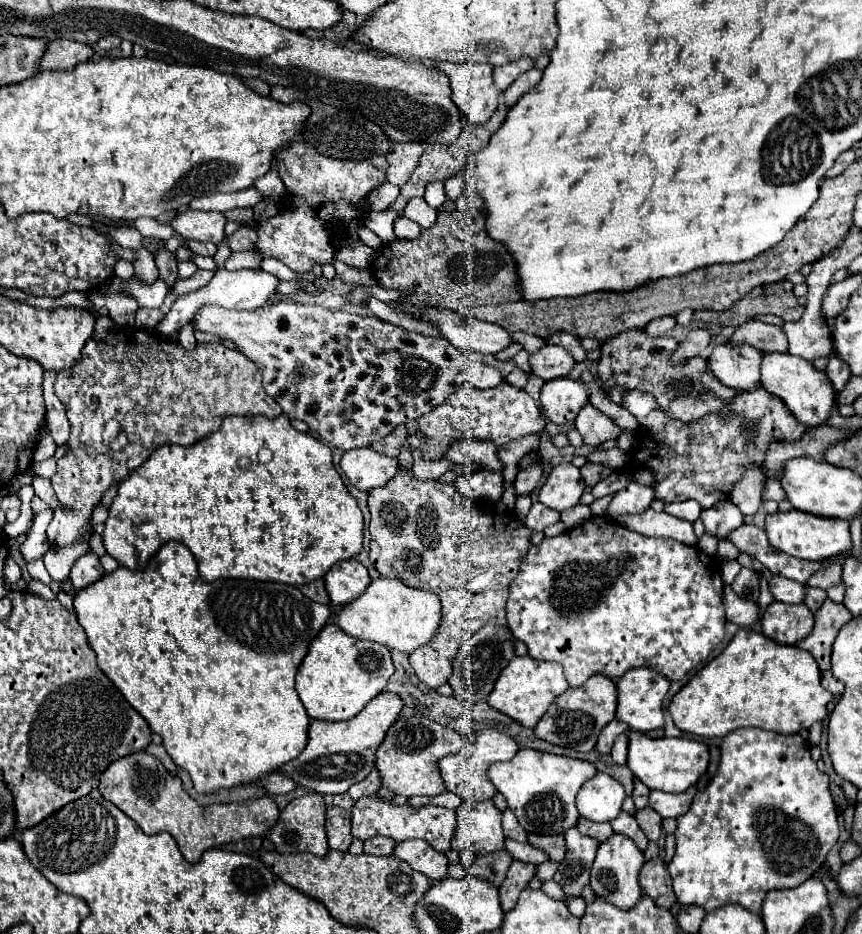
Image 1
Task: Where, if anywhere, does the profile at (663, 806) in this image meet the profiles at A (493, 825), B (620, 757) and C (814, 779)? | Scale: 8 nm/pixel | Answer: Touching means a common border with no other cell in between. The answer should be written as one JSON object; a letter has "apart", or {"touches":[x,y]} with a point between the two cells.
{"A":"apart","B":"apart","C":{"touches":[689,806]}}

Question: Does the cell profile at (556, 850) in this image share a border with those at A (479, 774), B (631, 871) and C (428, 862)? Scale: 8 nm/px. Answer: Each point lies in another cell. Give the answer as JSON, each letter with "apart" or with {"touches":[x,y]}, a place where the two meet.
{"A":"apart","B":"apart","C":"apart"}

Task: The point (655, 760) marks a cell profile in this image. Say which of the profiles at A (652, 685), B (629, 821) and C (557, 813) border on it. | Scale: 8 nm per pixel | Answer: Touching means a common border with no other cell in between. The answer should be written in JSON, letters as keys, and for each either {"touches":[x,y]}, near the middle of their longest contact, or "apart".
{"A":{"touches":[638,731]},"B":"apart","C":"apart"}

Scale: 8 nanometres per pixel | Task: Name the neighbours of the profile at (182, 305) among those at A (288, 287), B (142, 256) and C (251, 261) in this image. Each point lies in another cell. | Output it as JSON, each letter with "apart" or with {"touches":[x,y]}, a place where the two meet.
{"A":{"touches":[276,288]},"B":"apart","C":{"touches":[240,268]}}

